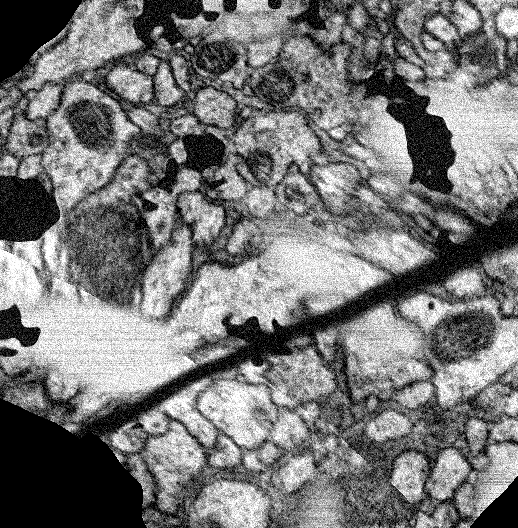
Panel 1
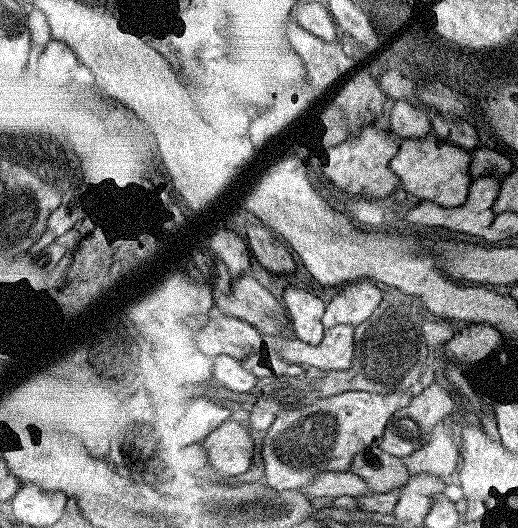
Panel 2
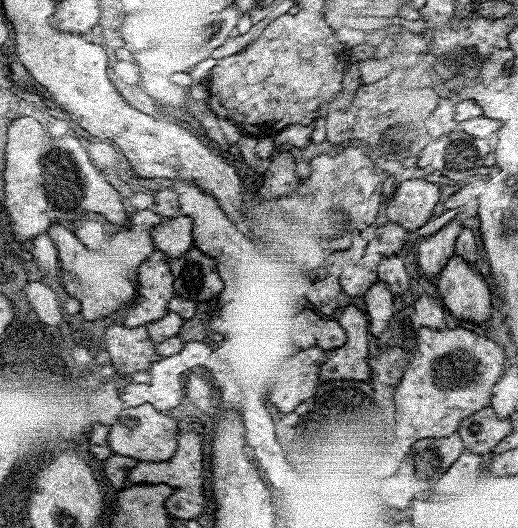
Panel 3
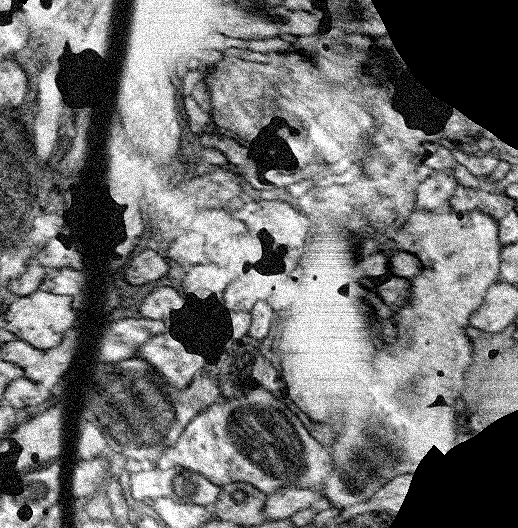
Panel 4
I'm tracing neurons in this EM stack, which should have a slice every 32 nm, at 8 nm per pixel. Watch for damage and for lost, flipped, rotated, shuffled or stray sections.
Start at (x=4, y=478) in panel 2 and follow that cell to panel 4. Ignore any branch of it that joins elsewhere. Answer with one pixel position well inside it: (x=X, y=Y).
(x=514, y=266)

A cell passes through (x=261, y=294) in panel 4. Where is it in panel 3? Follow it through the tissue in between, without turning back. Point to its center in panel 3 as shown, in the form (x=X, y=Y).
(x=355, y=279)

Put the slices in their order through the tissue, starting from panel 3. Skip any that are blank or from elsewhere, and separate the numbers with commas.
3, 1, 2, 4

